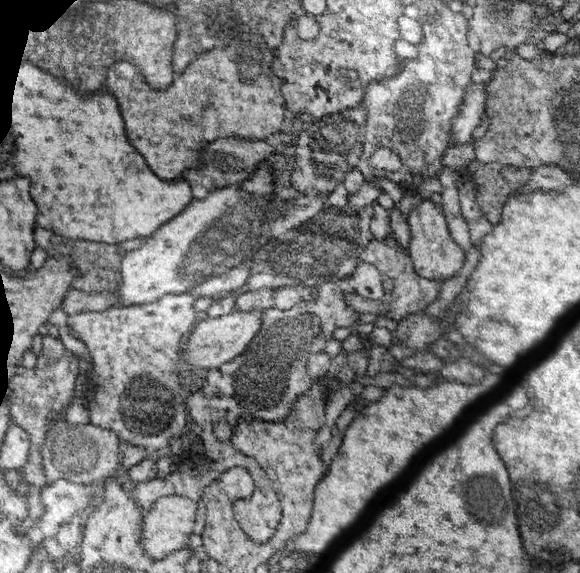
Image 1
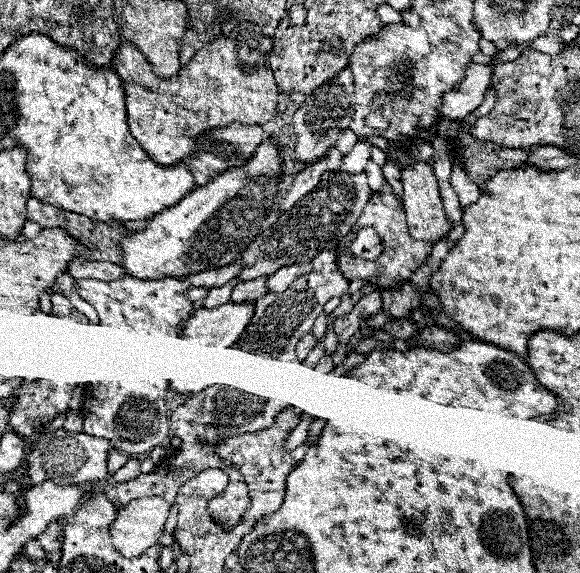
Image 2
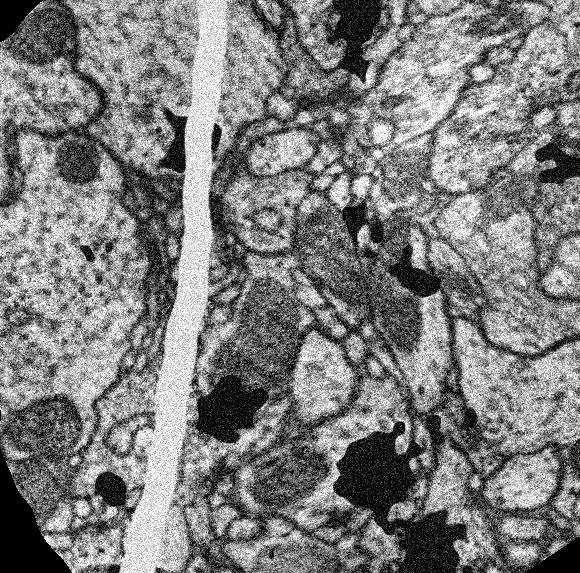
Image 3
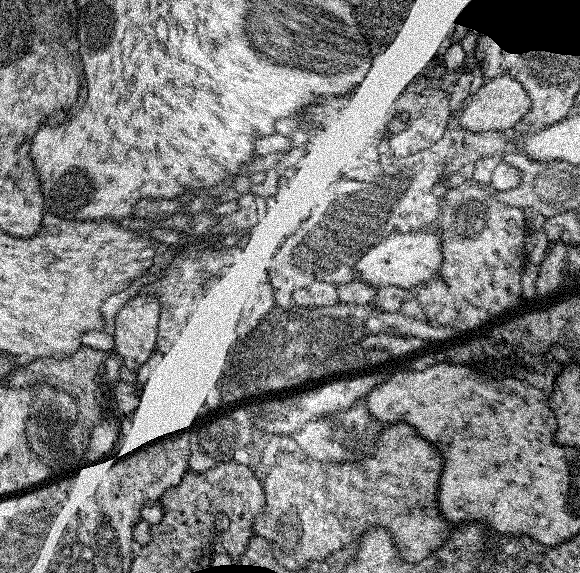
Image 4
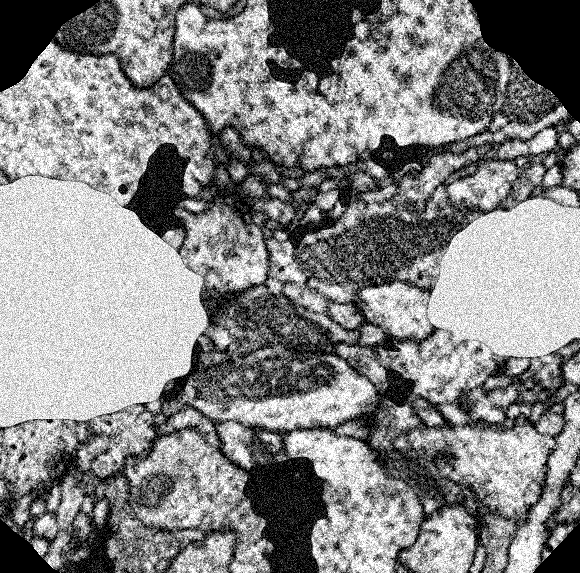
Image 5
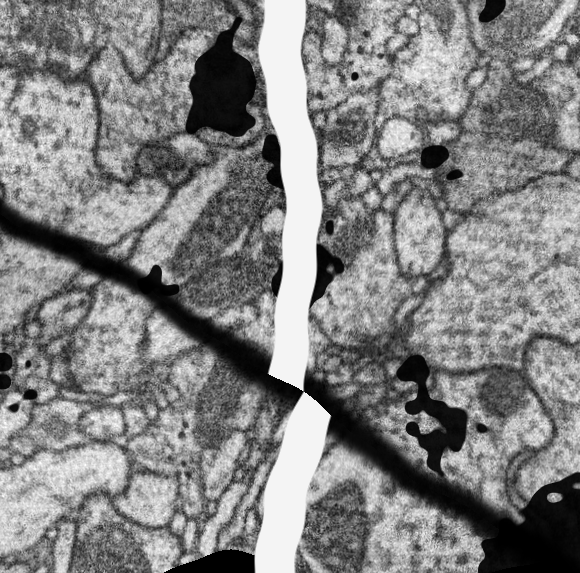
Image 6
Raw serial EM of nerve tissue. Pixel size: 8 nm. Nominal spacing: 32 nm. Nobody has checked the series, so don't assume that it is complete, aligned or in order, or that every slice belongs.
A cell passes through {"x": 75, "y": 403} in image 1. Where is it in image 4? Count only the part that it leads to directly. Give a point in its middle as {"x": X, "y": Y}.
{"x": 535, "y": 220}

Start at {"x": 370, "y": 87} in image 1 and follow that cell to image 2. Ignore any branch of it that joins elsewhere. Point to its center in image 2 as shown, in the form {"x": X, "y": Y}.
{"x": 414, "y": 61}

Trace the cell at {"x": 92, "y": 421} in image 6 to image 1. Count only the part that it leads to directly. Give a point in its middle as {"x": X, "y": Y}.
{"x": 133, "y": 455}

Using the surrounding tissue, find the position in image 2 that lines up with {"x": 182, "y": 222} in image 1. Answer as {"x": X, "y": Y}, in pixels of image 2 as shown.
{"x": 182, "y": 212}

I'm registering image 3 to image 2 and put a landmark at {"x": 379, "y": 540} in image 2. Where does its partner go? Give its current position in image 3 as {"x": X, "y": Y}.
{"x": 20, "y": 351}

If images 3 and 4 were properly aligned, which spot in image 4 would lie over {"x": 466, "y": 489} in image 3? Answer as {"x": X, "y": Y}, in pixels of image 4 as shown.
{"x": 556, "y": 340}

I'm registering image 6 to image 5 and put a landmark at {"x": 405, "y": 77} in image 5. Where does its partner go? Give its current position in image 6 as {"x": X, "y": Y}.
{"x": 388, "y": 492}

